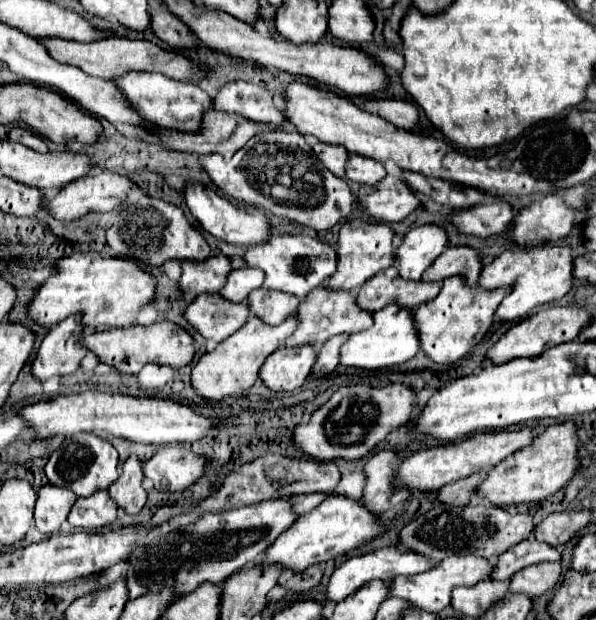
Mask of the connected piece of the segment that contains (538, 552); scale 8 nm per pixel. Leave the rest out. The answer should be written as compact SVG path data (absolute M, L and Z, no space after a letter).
M534 538L520 542L518 546L512 546L506 554L498 558L498 570L490 576L496 580L508 580L518 570L538 564L538 562L558 562L562 558L562 552L546 542L538 542Z

